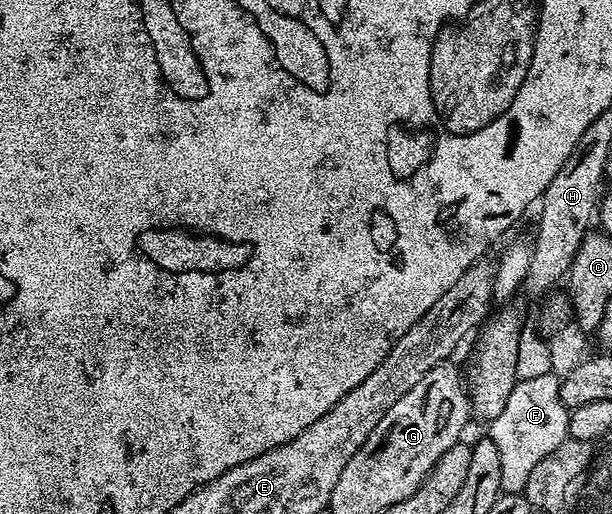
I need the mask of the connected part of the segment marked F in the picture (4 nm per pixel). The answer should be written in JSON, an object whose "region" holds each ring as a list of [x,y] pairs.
{"region":[[[554,371],[535,378],[518,379],[503,412],[489,424],[489,437],[499,448],[501,488],[506,495],[524,491],[531,468],[568,439],[570,411],[561,402],[561,381]]]}

